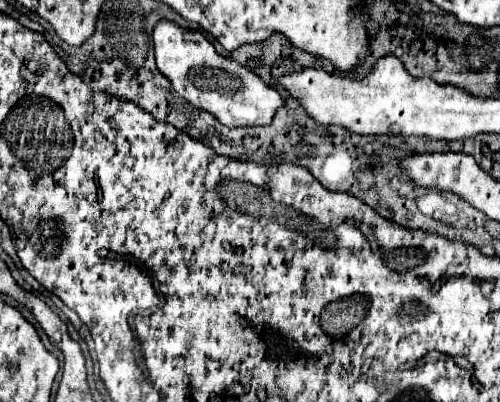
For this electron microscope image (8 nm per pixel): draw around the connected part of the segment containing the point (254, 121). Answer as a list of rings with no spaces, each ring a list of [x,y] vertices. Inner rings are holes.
[[[161,19],[153,31],[153,43],[157,69],[171,81],[173,89],[193,107],[211,113],[225,127],[269,125],[275,111],[285,103],[283,97],[253,71],[233,59],[221,57],[199,31],[189,31],[173,21]]]

